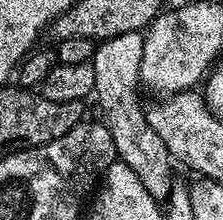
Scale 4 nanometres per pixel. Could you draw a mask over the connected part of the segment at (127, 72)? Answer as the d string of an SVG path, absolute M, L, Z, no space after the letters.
M141 32L119 34L110 40L98 43L91 61L95 70L95 101L101 107L103 123L108 128L115 142L117 160L131 166L135 174L139 174L139 182L143 182L147 194L158 202L168 201L175 183L173 168L175 161L169 155L167 146L163 146L163 138L155 134L149 125L146 105L141 105L141 96L137 88L142 87L141 67L143 66L143 46L145 38Z

